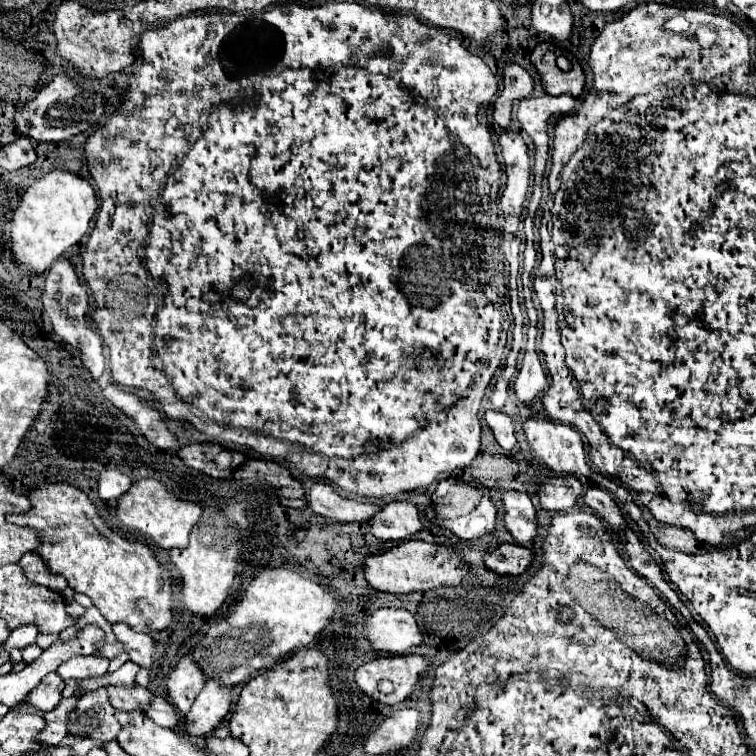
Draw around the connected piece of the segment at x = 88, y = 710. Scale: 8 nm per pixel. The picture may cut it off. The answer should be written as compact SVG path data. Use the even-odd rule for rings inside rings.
M100 687L96 691L86 693L80 699L76 711L70 715L68 731L74 735L102 739L102 741L116 739L122 725L118 725L118 719L114 713L116 709L108 699L108 691Z

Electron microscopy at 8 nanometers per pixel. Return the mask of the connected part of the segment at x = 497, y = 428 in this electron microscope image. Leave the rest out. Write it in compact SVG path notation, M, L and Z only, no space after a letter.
M486 411L484 415L486 423L490 425L498 445L504 449L504 451L510 451L516 443L516 435L514 435L514 421L510 419L510 415L506 413L500 413L500 411Z

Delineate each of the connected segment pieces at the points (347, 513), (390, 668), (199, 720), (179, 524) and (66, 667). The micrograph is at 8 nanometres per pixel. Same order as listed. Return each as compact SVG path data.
M318 481L312 485L308 499L310 499L310 509L314 513L328 517L332 521L340 521L340 523L370 521L370 517L374 517L374 513L378 513L378 509L384 509L382 505L360 503L360 501L340 497L334 491L334 487L324 481Z
M408 653L408 655L380 657L380 659L374 659L374 661L356 669L356 683L372 699L382 701L386 705L396 705L396 703L402 703L410 697L410 693L414 691L414 685L420 681L420 677L424 677L428 673L430 667L432 667L432 661L424 659L422 655Z
M218 679L206 681L204 689L196 697L190 713L186 715L188 735L208 735L230 713L234 701L234 687L222 685Z
M140 479L136 481L128 493L124 493L118 501L118 519L122 525L130 531L140 531L146 535L152 543L156 543L162 549L174 549L174 547L186 547L188 535L198 521L202 513L202 507L194 501L184 501L174 495L174 491L156 479Z
M88 655L88 657L72 657L66 663L62 663L56 673L62 679L90 679L90 677L98 677L104 675L108 671L108 659L100 657L100 655Z

